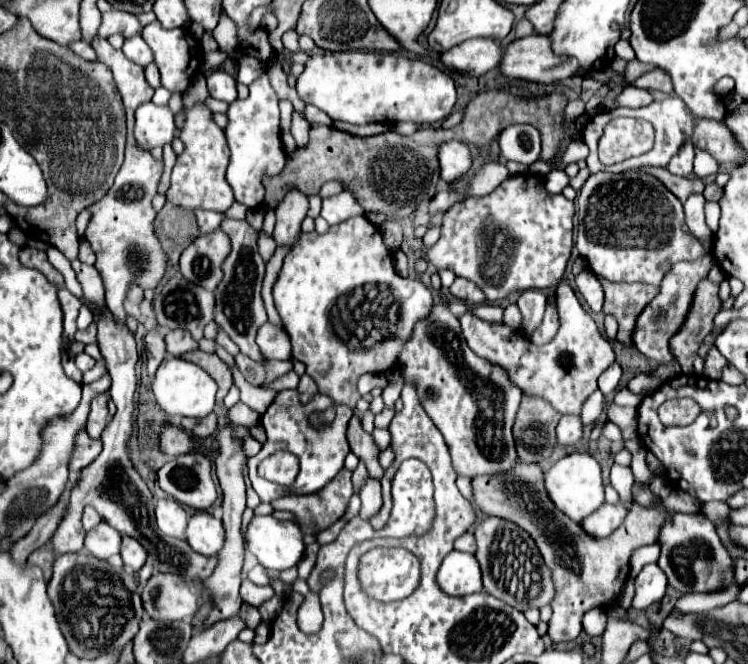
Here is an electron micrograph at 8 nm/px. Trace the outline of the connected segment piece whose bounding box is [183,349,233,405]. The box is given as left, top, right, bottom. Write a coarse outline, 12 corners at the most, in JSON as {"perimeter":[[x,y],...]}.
{"perimeter":[[201,349],[185,353],[183,359],[199,367],[219,385],[217,405],[233,385],[229,369],[215,353]]}

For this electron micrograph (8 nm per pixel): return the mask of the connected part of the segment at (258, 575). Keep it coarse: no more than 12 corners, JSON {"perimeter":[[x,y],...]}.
{"perimeter":[[255,565],[247,579],[255,585],[269,585],[269,575],[261,565]]}

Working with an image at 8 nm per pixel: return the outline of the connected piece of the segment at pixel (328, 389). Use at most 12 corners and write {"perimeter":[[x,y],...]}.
{"perimeter":[[363,215],[301,233],[273,299],[347,407],[433,307]]}

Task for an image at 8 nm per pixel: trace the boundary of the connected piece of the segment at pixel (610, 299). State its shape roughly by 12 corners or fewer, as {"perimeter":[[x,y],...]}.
{"perimeter":[[603,277],[605,315],[619,323],[617,339],[631,343],[635,319],[657,295],[647,283]]}

